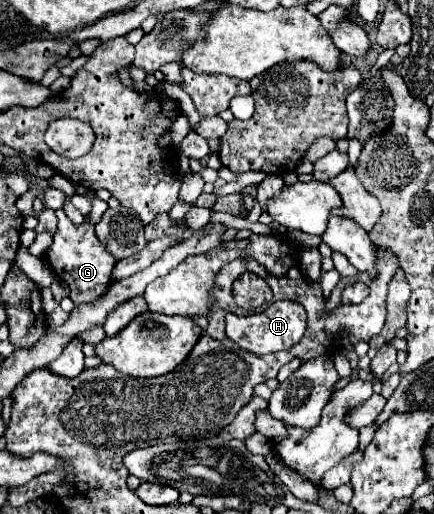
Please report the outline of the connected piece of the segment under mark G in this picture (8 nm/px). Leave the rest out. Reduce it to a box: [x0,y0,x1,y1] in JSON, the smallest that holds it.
[46,210,116,305]

